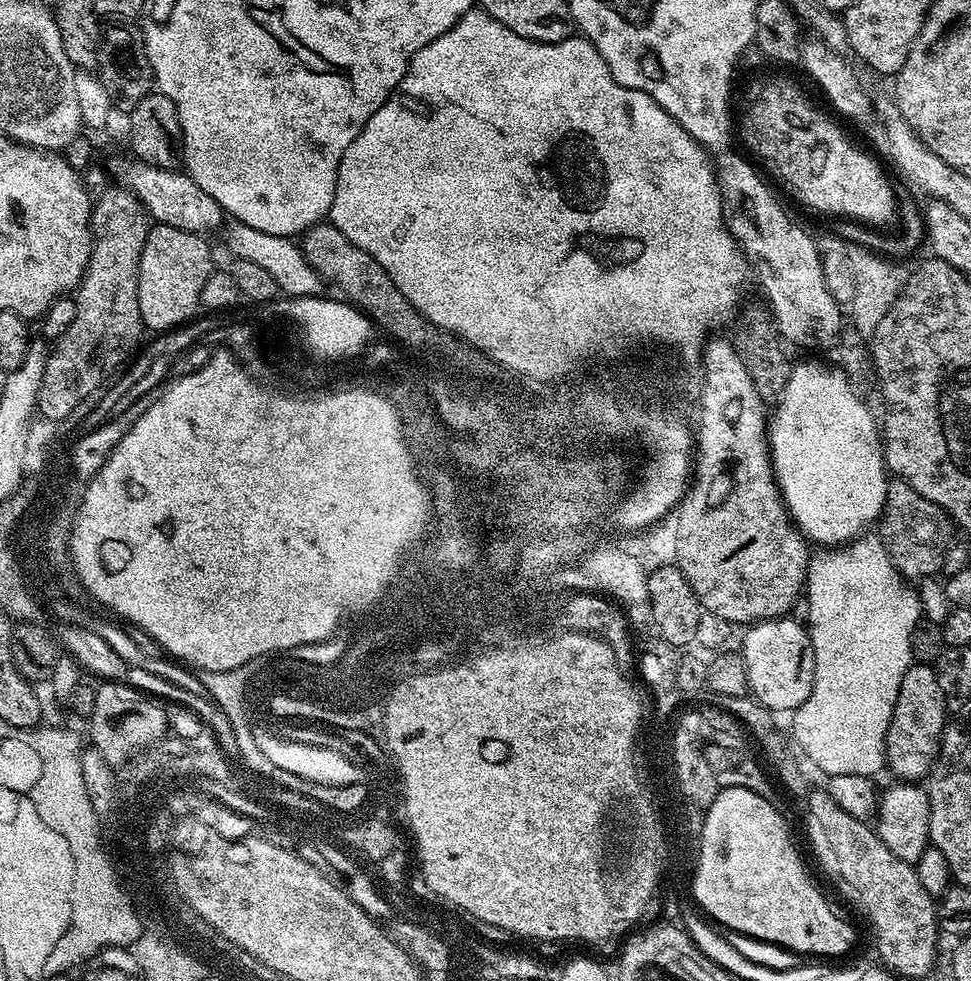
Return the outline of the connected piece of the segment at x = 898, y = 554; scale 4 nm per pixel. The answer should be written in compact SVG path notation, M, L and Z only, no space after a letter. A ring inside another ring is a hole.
M896 478L889 483L878 521L878 535L901 576L909 581L915 580L912 582L923 577L935 577L940 572L946 550L954 543L952 532L951 516L930 502L930 498L922 498L922 494L905 480Z

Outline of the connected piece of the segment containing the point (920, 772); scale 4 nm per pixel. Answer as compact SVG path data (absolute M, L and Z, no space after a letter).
M913 663L898 686L898 698L894 702L894 714L890 718L884 743L887 771L892 771L897 781L920 782L931 772L936 756L940 753L940 740L944 736L944 716L946 709L935 667Z

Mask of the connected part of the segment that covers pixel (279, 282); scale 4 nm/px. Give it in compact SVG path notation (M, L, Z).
M229 219L223 225L224 240L235 259L254 262L254 266L262 266L270 278L274 278L277 289L285 292L285 297L319 296L326 288L323 277L312 268L310 262L298 247L295 239L278 234L266 234L262 230L254 230L254 226L246 226L240 220Z

